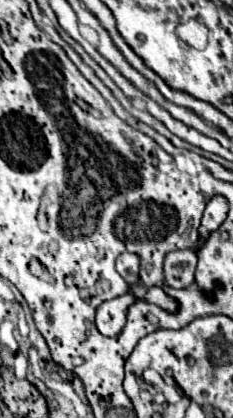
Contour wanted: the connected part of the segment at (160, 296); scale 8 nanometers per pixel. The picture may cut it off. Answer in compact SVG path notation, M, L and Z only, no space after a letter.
M152 286L148 292L152 292L152 296L156 296L156 304L158 304L158 306L162 306L162 308L174 312L174 300L170 300L160 286Z

